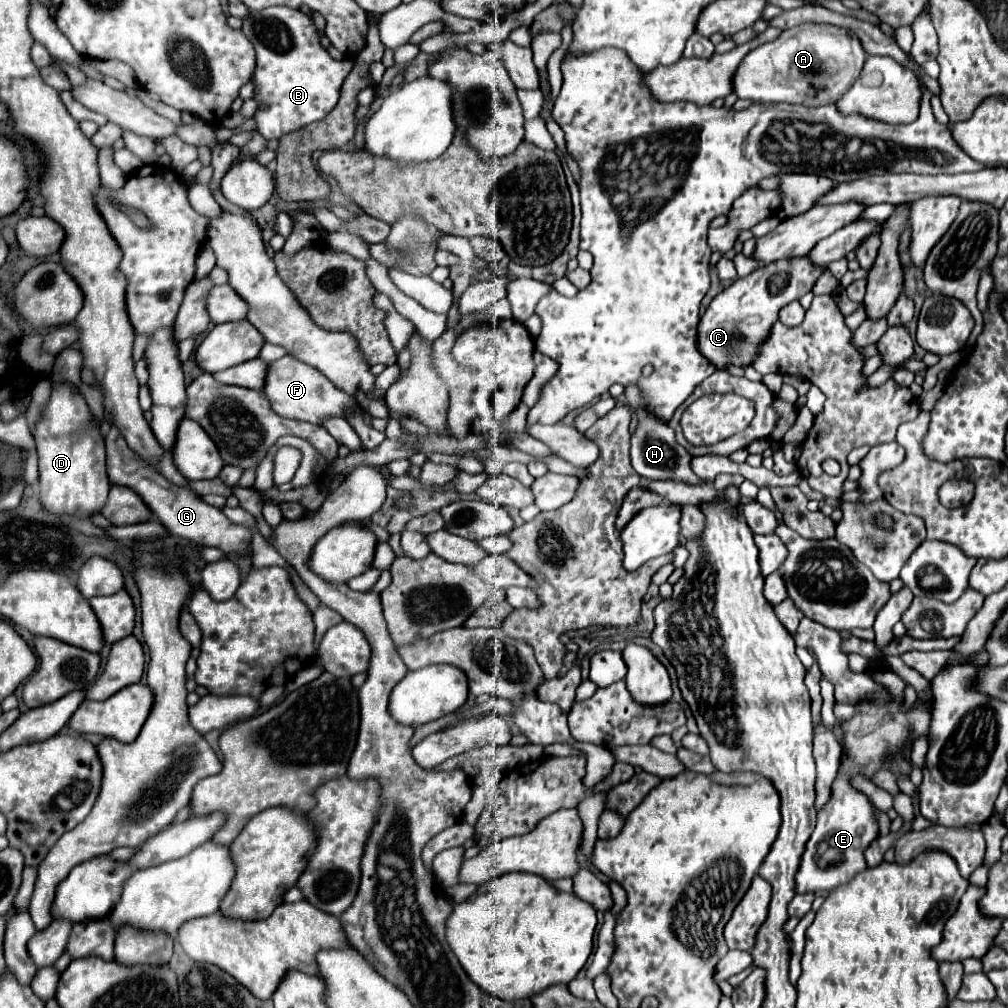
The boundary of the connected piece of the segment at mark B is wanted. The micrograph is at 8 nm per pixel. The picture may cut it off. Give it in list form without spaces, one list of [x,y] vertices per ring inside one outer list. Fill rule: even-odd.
[[[267,7],[263,11],[251,11],[251,15],[243,21],[241,31],[249,37],[257,51],[257,69],[253,73],[255,79],[255,99],[259,101],[255,121],[257,131],[265,139],[281,139],[281,135],[293,133],[309,123],[321,121],[327,117],[327,113],[337,105],[339,89],[343,79],[353,69],[353,59],[335,61],[319,43],[319,35],[315,31],[313,21],[291,7]]]

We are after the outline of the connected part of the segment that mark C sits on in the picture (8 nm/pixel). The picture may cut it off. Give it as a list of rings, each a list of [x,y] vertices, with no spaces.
[[[805,257],[781,259],[777,263],[755,269],[747,277],[733,281],[729,287],[713,297],[711,305],[707,307],[697,325],[699,353],[709,359],[715,369],[727,369],[729,365],[745,369],[753,365],[761,343],[769,339],[769,329],[775,321],[779,321],[781,307],[801,299],[807,291],[811,291],[821,271],[823,269],[811,265]]]

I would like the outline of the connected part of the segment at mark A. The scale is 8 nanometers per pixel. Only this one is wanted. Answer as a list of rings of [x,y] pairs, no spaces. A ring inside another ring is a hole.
[[[805,23],[783,31],[775,41],[749,51],[741,67],[733,73],[733,93],[753,103],[797,103],[821,107],[839,101],[839,97],[859,79],[865,63],[865,51],[857,35],[835,25]]]

